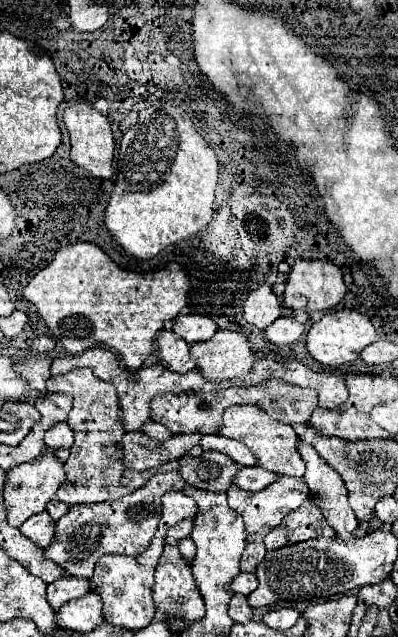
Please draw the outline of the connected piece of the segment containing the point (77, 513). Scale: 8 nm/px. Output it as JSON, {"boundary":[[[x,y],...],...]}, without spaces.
{"boundary":[[[179,472],[155,474],[145,486],[137,492],[115,500],[115,502],[99,502],[99,504],[75,504],[69,508],[65,516],[55,526],[55,540],[49,548],[45,548],[45,556],[63,566],[75,578],[93,576],[95,564],[103,554],[141,554],[157,530],[161,518],[161,496],[169,490],[183,490],[187,482]]]}

